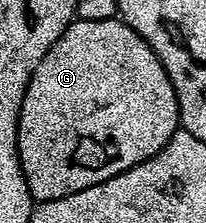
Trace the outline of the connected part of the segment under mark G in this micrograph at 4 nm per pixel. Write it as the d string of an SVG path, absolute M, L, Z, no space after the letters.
M116 16L109 20L76 20L69 23L63 35L57 39L45 52L41 64L33 72L33 76L27 85L27 91L23 97L23 107L19 113L19 159L25 180L29 184L29 192L36 203L57 200L61 196L69 196L73 192L81 192L81 188L89 188L93 184L101 184L101 180L109 180L161 152L165 144L180 129L179 105L173 84L153 48L129 24L125 24L122 18Z

